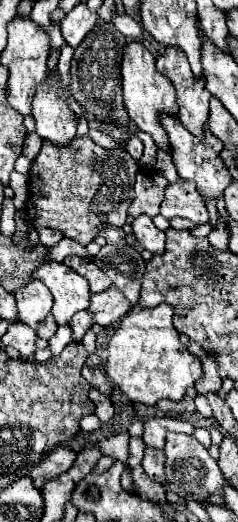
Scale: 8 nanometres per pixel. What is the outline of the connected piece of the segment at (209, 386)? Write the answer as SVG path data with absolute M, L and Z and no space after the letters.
M204 357L202 359L202 367L204 367L204 375L200 381L196 381L196 391L198 395L208 395L208 393L218 393L222 387L220 375L216 373L216 365L212 365L212 357Z

